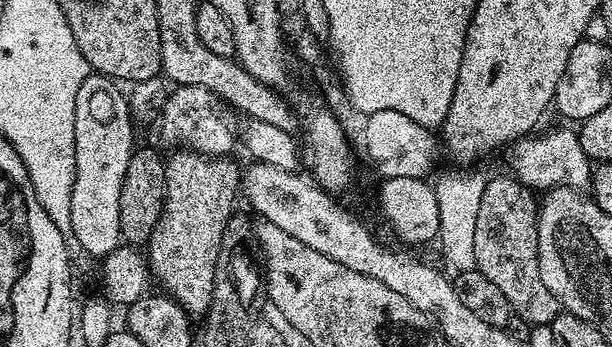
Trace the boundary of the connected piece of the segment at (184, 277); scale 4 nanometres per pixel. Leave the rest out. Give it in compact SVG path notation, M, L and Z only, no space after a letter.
M183 147L177 148L176 153L171 158L167 158L164 170L166 171L166 187L164 188L164 210L162 215L158 219L158 223L154 227L154 231L150 235L150 239L146 242L146 260L148 262L148 268L151 276L161 285L163 292L167 296L172 297L188 312L189 317L193 319L200 319L207 314L210 303L212 302L212 296L214 295L214 271L218 267L218 251L222 247L222 235L226 231L228 226L228 220L234 216L234 210L232 209L236 205L236 197L238 201L238 194L241 192L240 187L240 175L242 172L241 166L236 166L234 162L228 161L227 156L223 157L208 157L204 153L195 153L192 149L185 149Z

